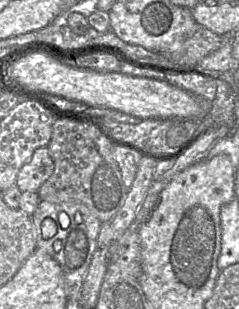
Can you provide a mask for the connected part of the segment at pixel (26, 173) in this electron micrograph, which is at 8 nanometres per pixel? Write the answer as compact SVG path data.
M48 147L38 148L34 151L31 160L18 172L16 185L21 192L38 193L53 172L54 161Z

